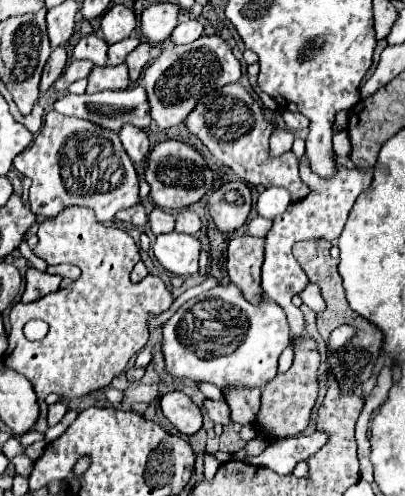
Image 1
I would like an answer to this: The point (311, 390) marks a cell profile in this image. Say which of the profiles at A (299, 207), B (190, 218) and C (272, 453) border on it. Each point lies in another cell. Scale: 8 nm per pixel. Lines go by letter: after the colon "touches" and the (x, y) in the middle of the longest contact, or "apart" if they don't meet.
A: touches (297, 337)
B: apart
C: touches (285, 437)

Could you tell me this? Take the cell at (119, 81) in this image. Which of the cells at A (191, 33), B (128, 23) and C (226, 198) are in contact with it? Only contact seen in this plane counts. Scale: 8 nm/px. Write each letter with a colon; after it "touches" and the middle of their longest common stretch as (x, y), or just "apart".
A: apart
B: apart
C: apart

